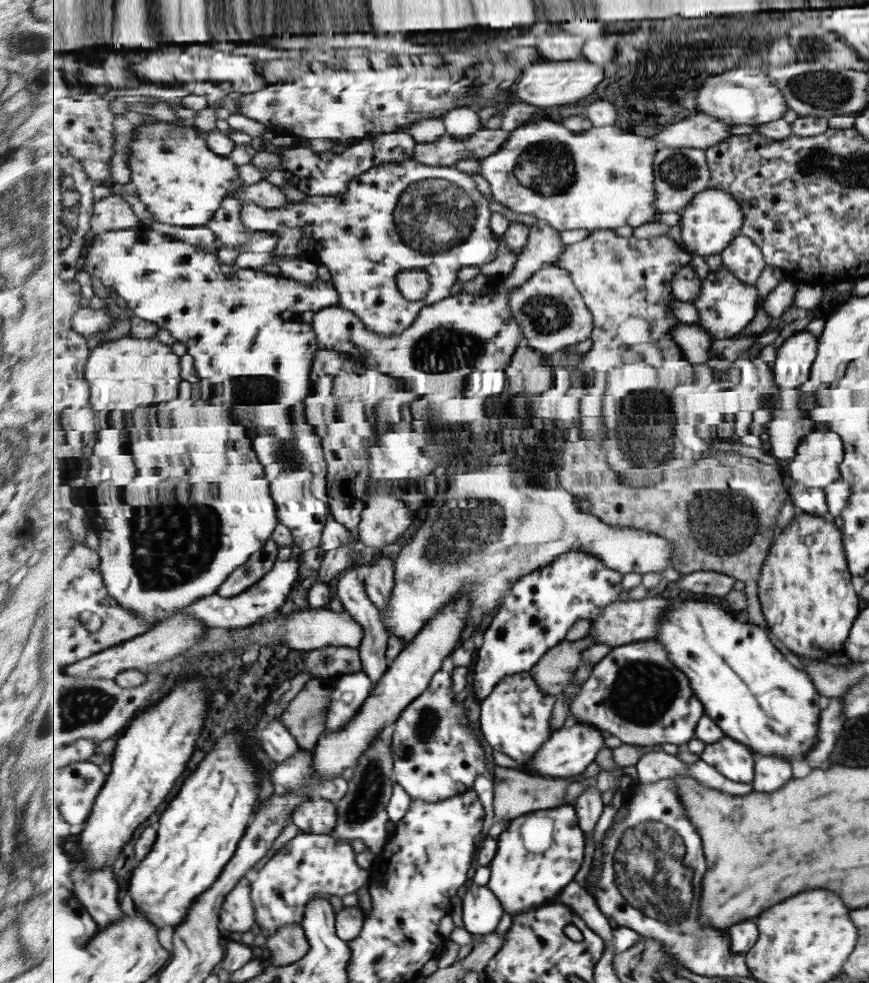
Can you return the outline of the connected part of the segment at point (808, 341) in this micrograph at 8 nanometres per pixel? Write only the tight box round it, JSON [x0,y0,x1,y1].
[773,329,817,391]

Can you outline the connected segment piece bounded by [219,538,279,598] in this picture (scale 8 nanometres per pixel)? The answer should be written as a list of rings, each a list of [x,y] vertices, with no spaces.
[[[271,538],[246,562],[245,566],[240,566],[235,574],[227,578],[227,582],[219,587],[219,594],[225,598],[243,594],[274,569],[277,558],[279,558],[279,543]]]

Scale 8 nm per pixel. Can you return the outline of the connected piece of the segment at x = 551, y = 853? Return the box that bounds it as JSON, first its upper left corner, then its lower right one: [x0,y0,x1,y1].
[487,804,586,916]

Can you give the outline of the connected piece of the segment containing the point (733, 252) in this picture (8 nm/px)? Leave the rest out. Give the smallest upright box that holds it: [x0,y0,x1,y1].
[721,235,768,285]

